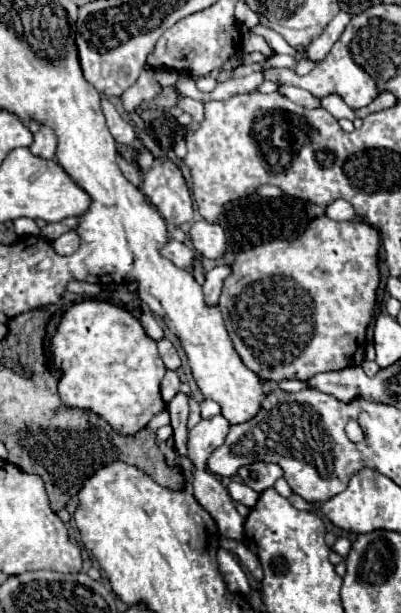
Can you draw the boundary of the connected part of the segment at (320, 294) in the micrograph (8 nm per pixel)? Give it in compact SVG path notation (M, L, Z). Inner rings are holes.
M327 215L313 219L307 229L303 231L303 235L299 235L293 241L281 241L281 239L273 239L269 243L261 243L249 251L243 251L237 255L235 263L233 263L233 273L225 279L223 285L223 293L219 299L219 309L223 313L223 321L225 327L229 331L229 337L233 341L235 351L239 353L241 361L261 379L267 381L283 381L283 379L311 379L317 373L323 371L337 371L337 369L345 369L345 367L353 367L353 365L361 365L363 363L363 355L365 355L365 331L367 325L373 317L373 309L375 309L375 297L377 297L377 287L379 287L379 249L381 249L381 235L375 227L369 227L369 223L353 219L353 221L333 221Z

